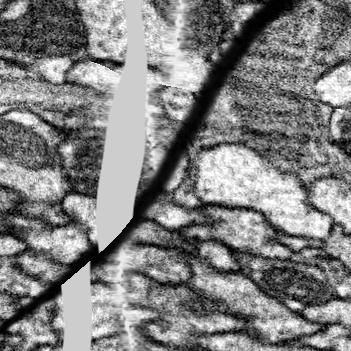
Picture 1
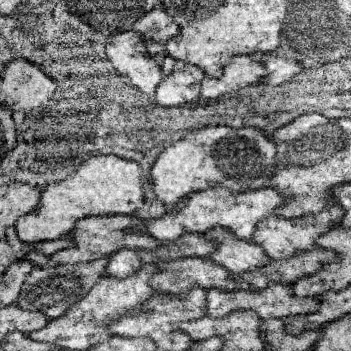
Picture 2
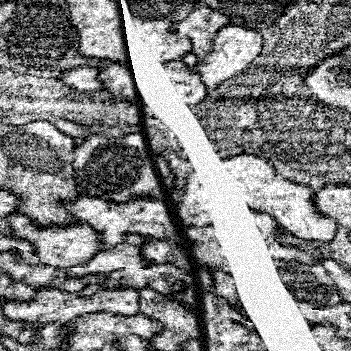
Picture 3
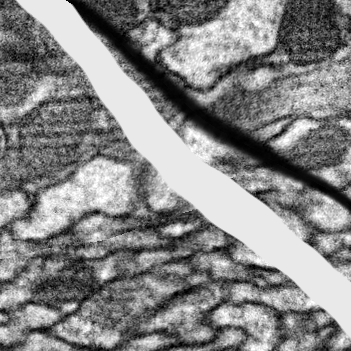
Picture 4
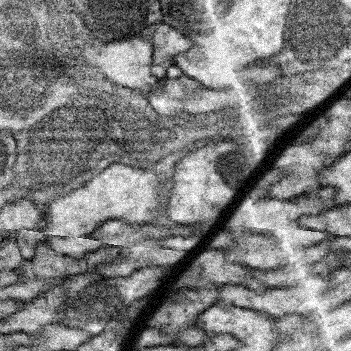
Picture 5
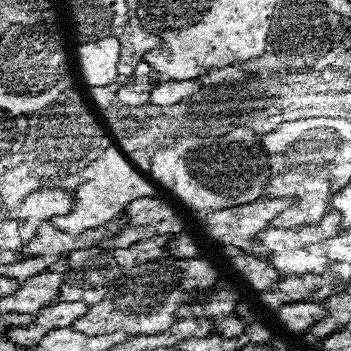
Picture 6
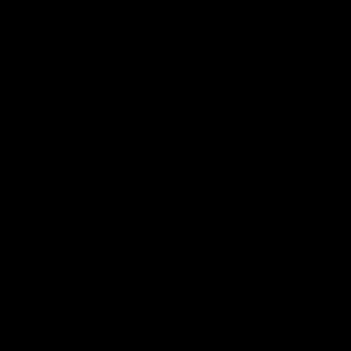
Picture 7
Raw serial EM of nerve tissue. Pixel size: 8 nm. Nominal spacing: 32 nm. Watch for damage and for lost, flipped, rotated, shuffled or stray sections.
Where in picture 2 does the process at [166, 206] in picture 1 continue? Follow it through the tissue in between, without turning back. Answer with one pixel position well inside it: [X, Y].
[216, 208]

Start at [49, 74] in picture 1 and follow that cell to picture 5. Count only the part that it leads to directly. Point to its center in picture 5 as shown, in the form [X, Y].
[260, 74]

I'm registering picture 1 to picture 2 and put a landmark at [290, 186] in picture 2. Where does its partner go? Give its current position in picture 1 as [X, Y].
[49, 190]

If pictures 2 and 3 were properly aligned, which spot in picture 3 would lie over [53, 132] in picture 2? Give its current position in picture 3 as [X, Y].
[309, 129]

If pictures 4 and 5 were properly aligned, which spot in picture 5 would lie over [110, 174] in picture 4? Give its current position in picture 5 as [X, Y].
[126, 183]

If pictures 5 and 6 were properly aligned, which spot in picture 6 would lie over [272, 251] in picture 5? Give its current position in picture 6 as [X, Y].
[255, 272]

